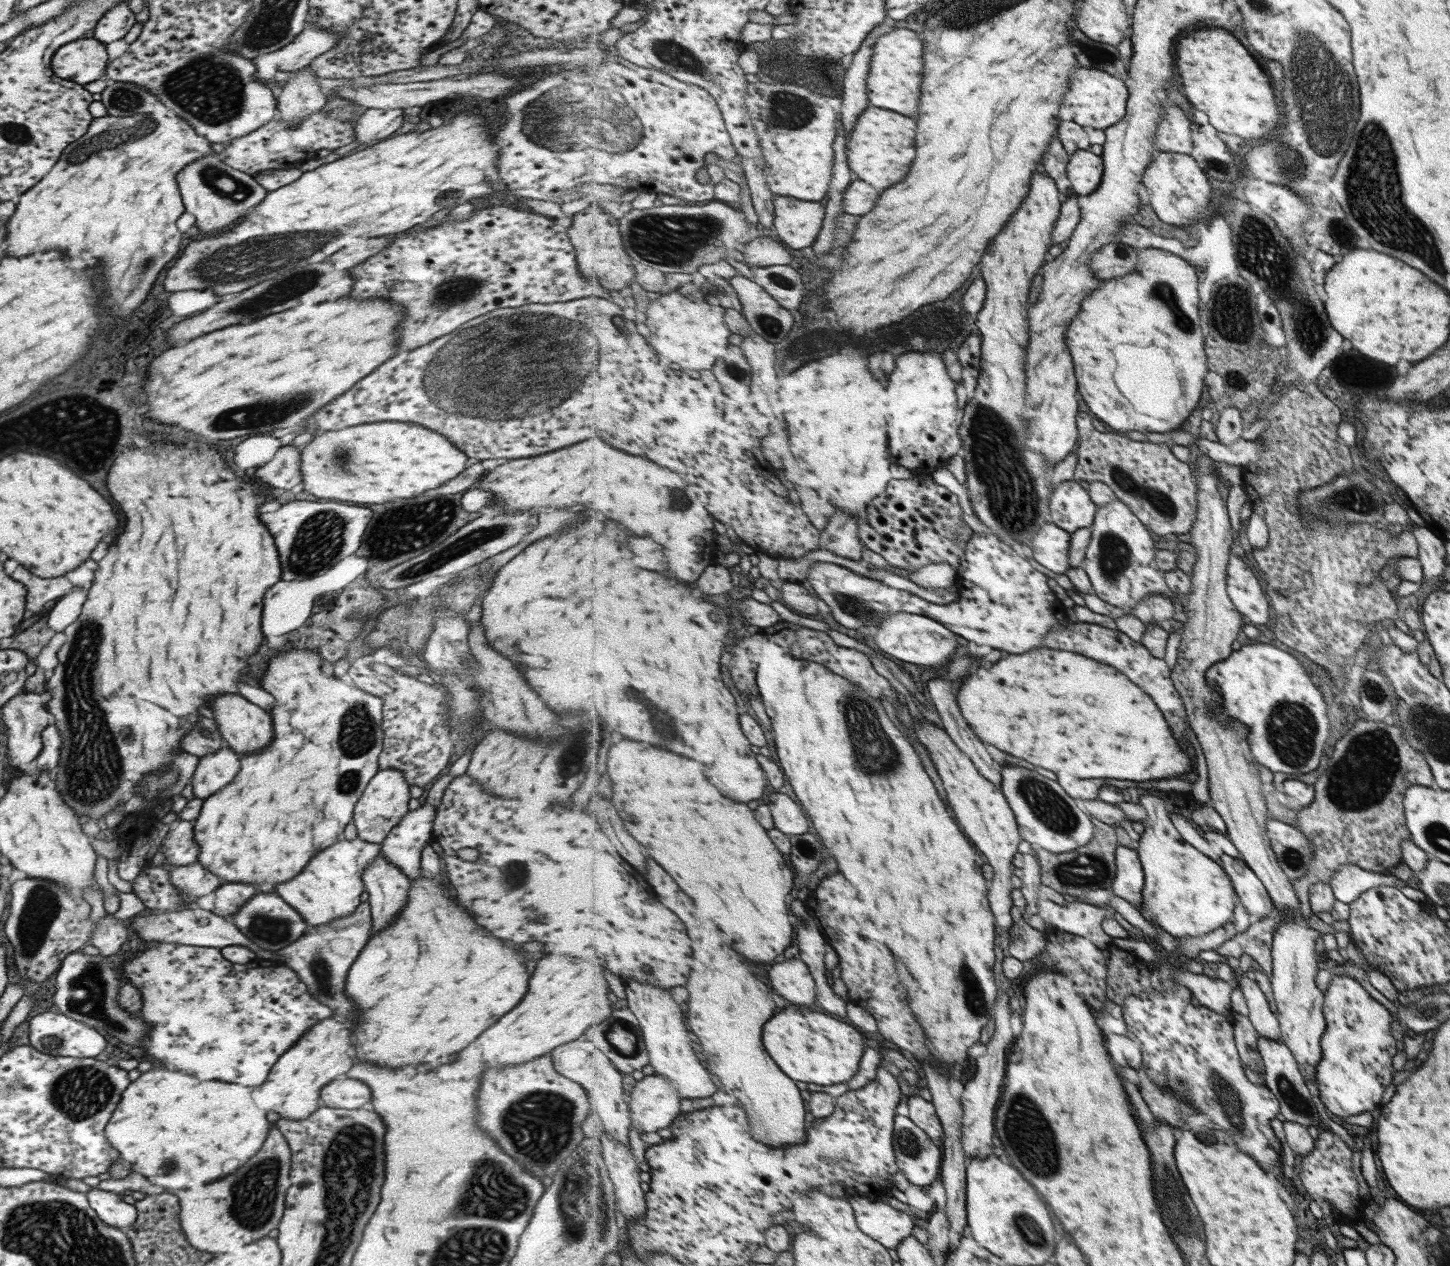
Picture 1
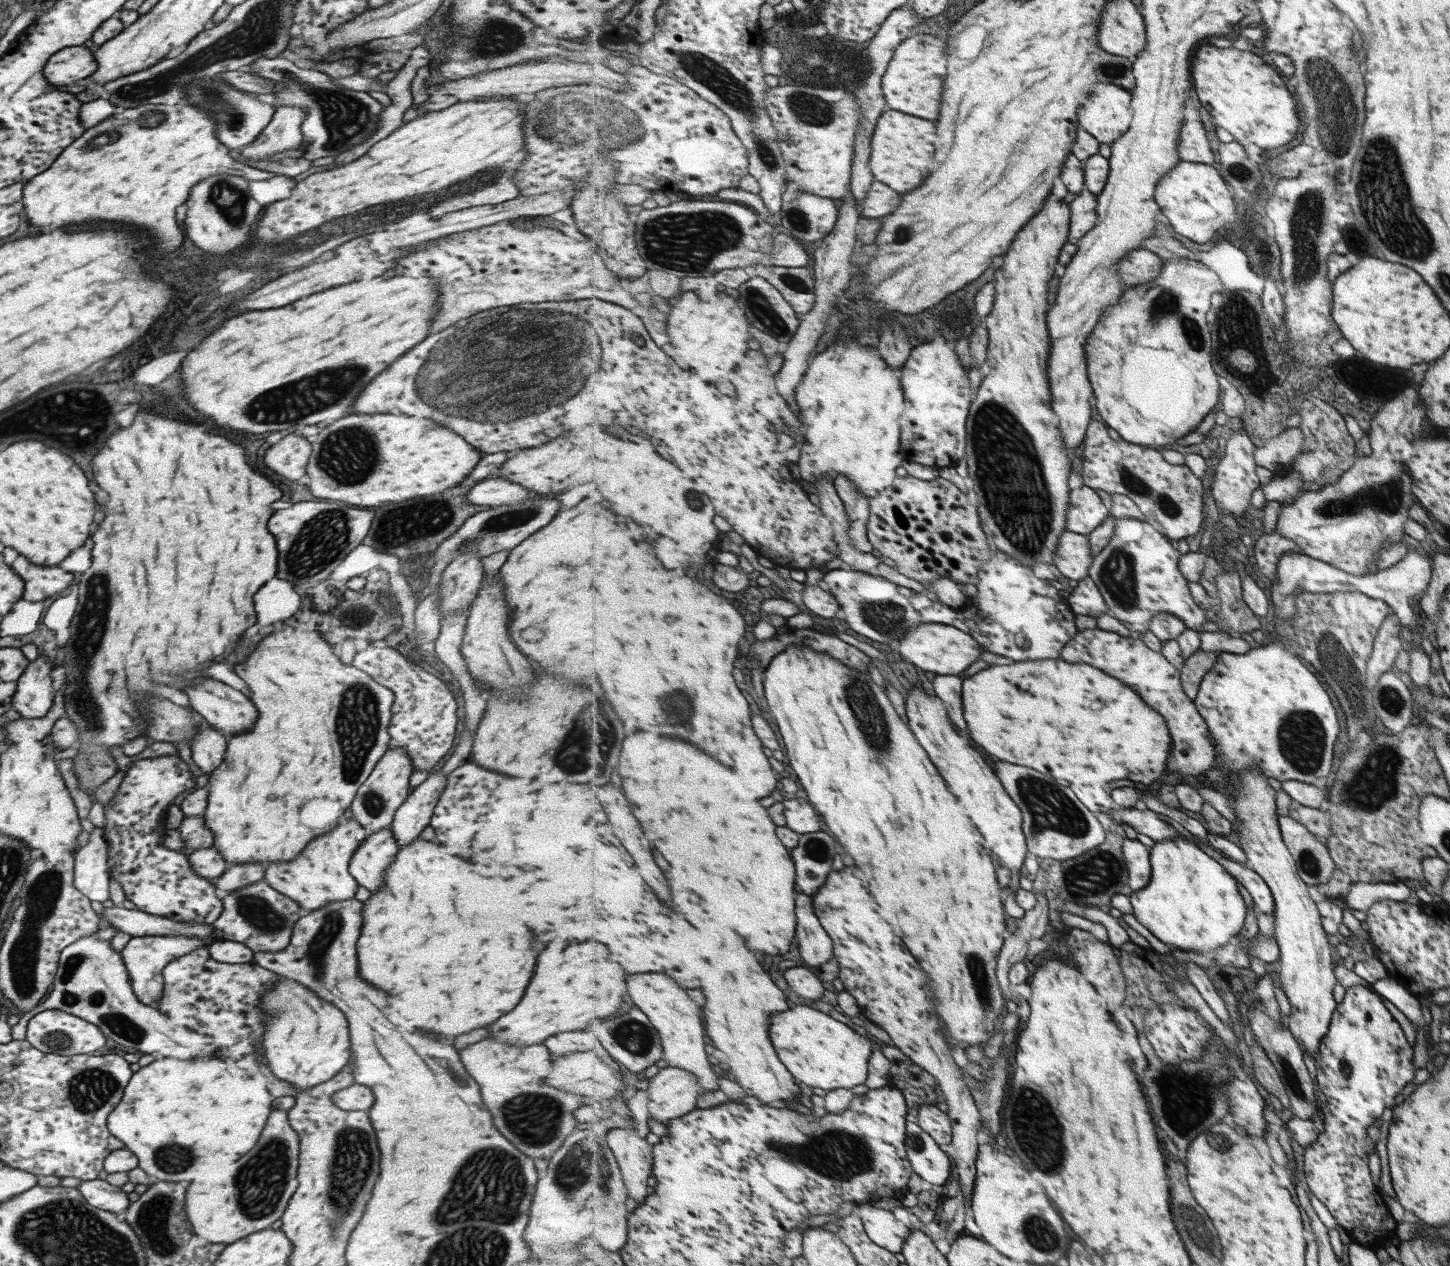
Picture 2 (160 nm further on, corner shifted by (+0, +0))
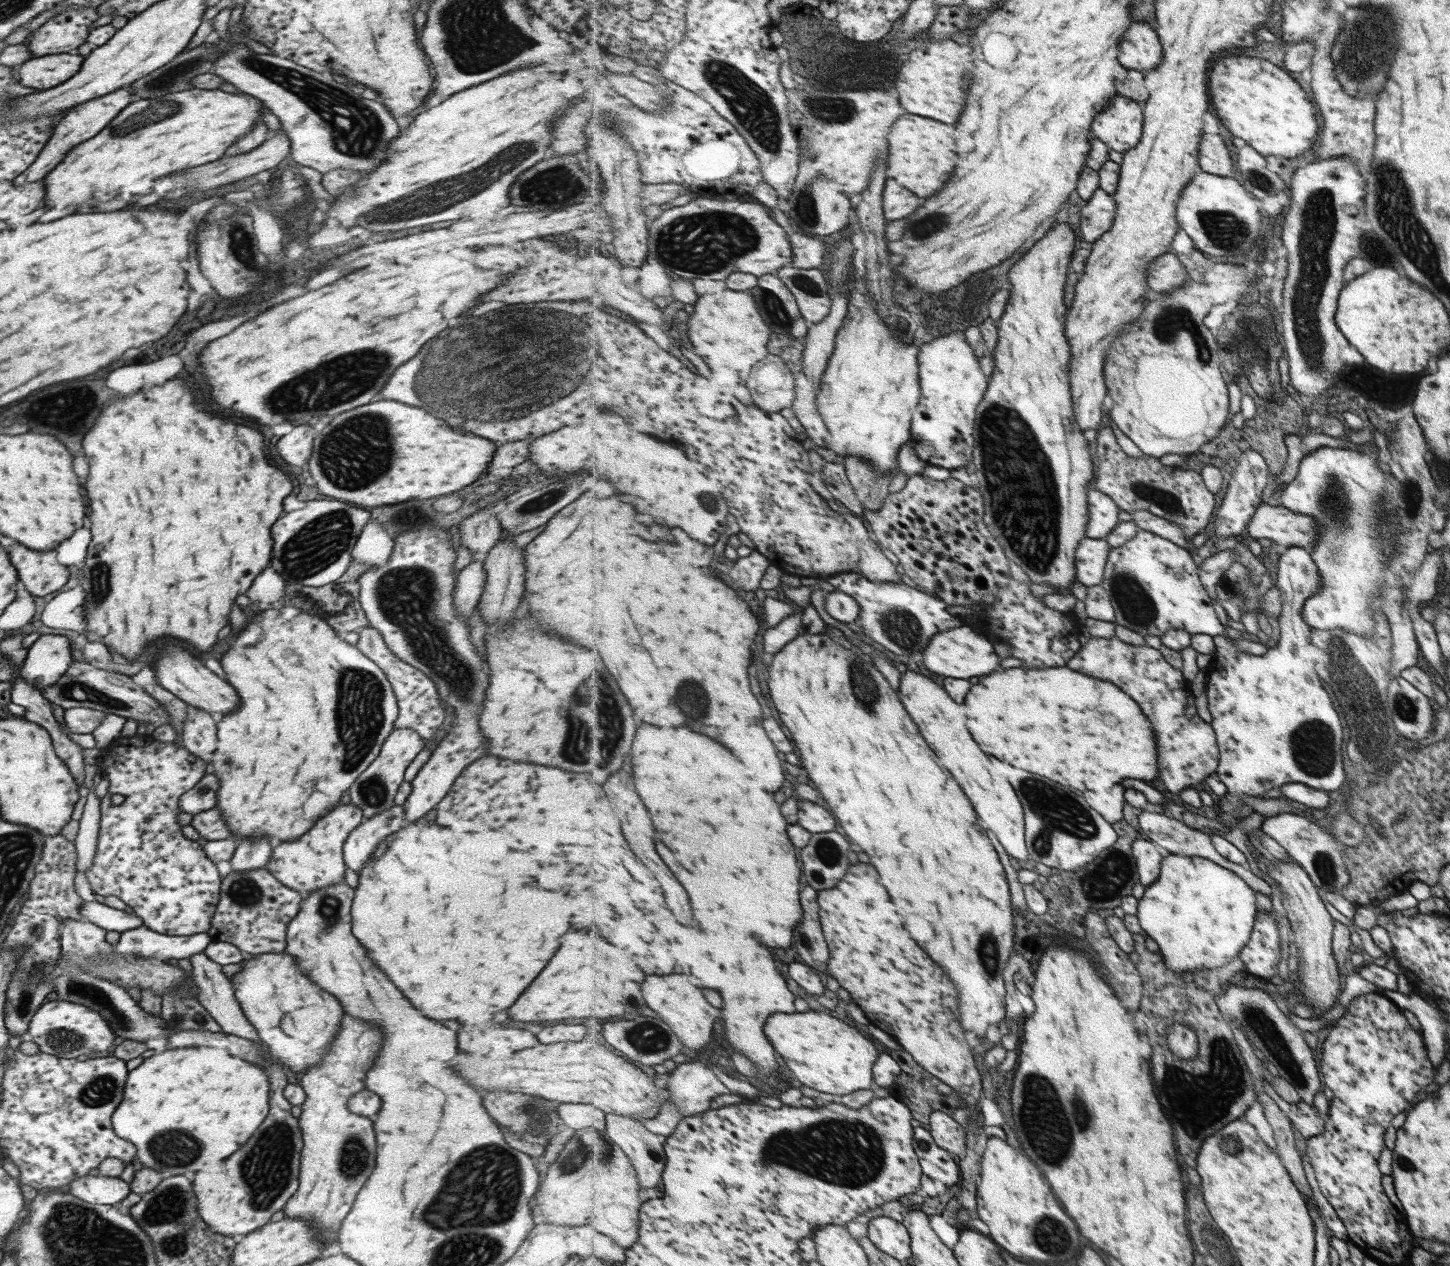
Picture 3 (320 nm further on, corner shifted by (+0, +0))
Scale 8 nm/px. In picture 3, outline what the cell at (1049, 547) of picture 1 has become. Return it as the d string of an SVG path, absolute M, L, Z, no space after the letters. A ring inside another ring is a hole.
M1084 538L1077 549L1078 582L1085 587L1101 585L1111 552L1107 539Z

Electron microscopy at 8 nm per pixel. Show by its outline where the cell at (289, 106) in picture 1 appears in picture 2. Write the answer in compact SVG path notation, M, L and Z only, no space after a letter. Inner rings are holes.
M300 106L275 108L267 126L248 145L240 148L238 162L264 160L266 156L296 148L303 140L299 125L306 110Z

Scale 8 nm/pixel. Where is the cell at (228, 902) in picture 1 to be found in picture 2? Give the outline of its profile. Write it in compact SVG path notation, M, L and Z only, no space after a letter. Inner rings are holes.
M233 864L227 867L219 877L213 880L215 884L215 894L222 898L232 890L239 888L241 885L251 884L261 880L264 875L265 865L261 864Z

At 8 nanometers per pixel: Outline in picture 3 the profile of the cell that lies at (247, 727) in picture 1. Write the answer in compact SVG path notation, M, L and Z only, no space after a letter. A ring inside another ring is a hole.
M167 644L167 646L159 648L153 666L155 666L155 678L159 686L174 694L187 706L204 710L214 717L223 716L223 714L237 708L235 690L227 682L217 678L213 672L209 672L195 656L191 656L181 646L169 646Z

